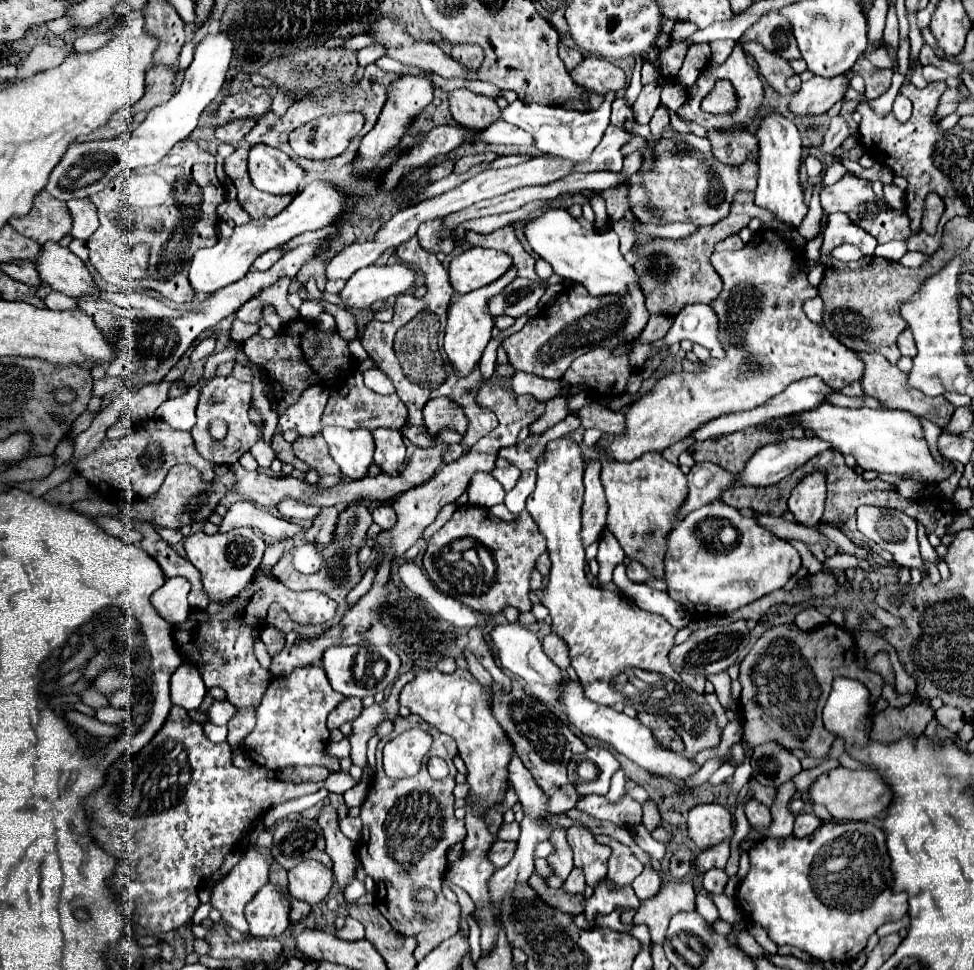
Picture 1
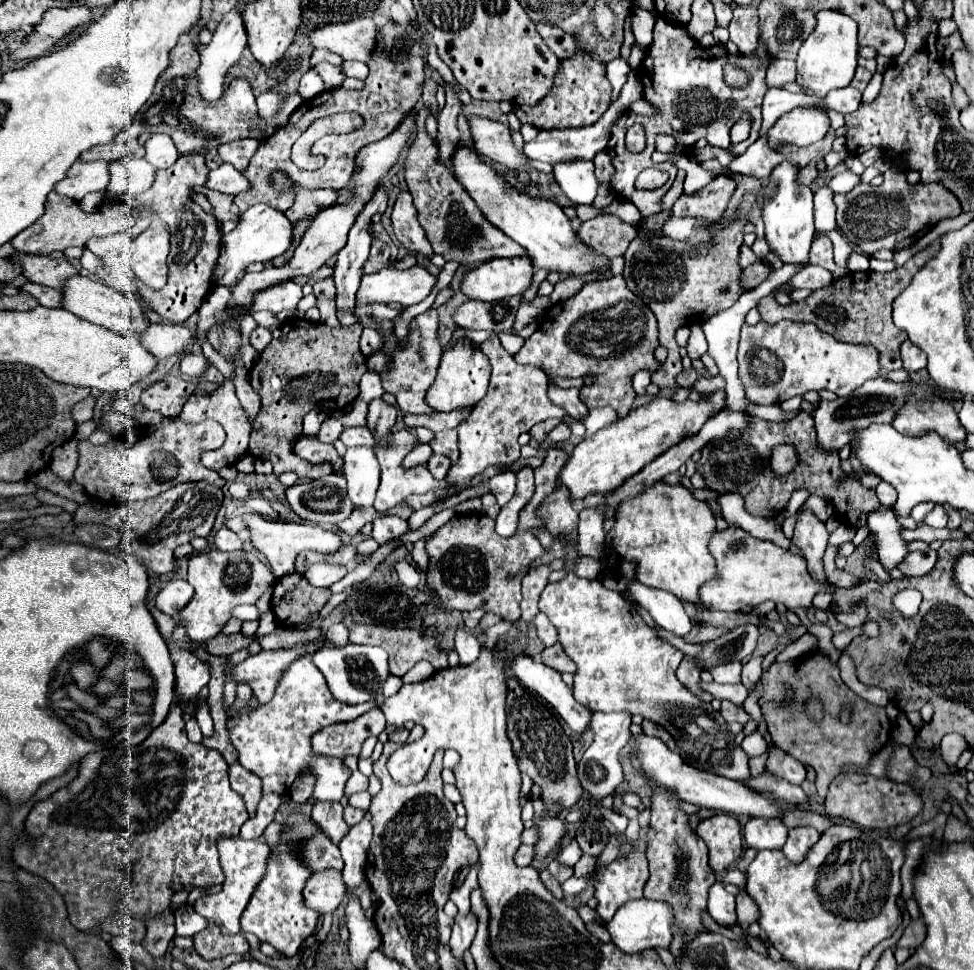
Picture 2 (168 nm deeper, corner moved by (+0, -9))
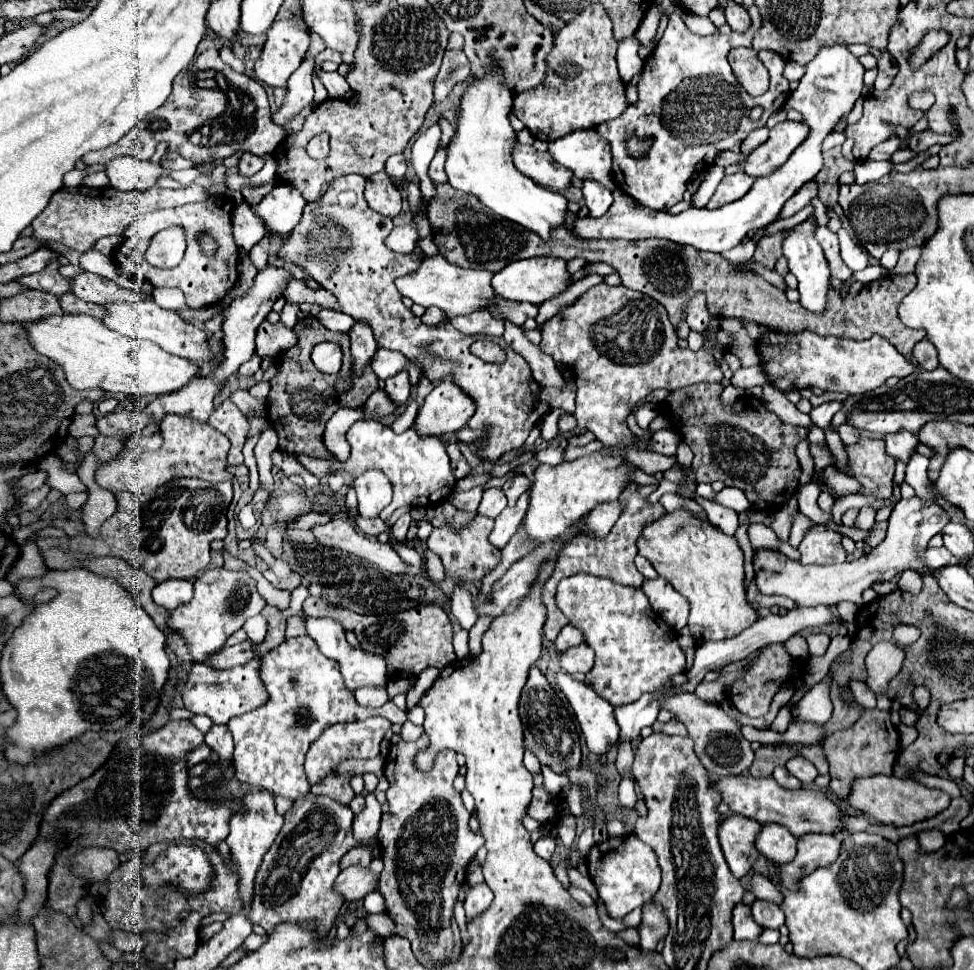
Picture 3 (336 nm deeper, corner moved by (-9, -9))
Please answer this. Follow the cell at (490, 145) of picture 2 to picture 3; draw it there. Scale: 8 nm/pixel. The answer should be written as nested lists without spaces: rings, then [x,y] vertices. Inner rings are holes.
[[[515,141],[513,145],[513,163],[527,177],[535,179],[535,183],[543,187],[553,187],[555,191],[569,187],[573,173],[565,171],[549,153],[537,151],[533,145],[525,145]]]

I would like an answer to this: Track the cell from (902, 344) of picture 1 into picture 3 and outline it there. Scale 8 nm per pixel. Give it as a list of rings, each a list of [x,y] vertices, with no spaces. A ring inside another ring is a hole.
[[[923,339],[923,341],[919,341],[915,345],[913,357],[921,365],[921,369],[935,369],[939,365],[939,361],[937,361],[937,349],[927,339]]]

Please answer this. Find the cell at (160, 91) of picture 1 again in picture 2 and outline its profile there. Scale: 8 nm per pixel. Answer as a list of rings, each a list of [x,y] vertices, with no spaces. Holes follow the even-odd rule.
[[[192,41],[176,45],[174,51],[172,51],[170,67],[160,75],[152,97],[136,113],[132,123],[126,129],[122,129],[110,145],[92,147],[92,149],[84,151],[80,155],[80,159],[82,161],[96,161],[96,159],[114,161],[114,159],[120,159],[120,157],[130,155],[130,153],[142,157],[144,149],[138,143],[138,137],[144,131],[146,133],[166,133],[166,135],[170,135],[174,139],[180,155],[208,151],[212,147],[220,147],[224,143],[230,143],[230,141],[236,141],[236,139],[246,139],[246,137],[252,137],[252,139],[258,139],[258,141],[264,139],[264,133],[262,133],[260,123],[258,123],[256,99],[254,99],[250,83],[244,77],[228,79],[222,97],[214,103],[204,103],[204,99],[200,99],[200,93],[198,93],[198,83],[194,83],[196,81],[196,67],[200,67],[198,45],[192,43]]]

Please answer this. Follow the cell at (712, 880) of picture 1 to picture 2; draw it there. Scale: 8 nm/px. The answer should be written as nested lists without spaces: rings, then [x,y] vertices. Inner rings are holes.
[[[716,883],[710,889],[708,897],[708,913],[710,917],[722,925],[722,927],[732,927],[736,925],[736,909],[734,909],[734,895],[730,895],[722,883]]]

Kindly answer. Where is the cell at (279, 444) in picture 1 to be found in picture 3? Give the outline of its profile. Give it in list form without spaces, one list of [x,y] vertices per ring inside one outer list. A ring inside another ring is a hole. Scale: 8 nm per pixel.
[[[303,317],[293,327],[297,335],[297,345],[285,351],[279,359],[279,371],[269,381],[271,391],[267,397],[267,419],[271,427],[279,433],[279,451],[289,455],[309,455],[309,457],[321,457],[335,461],[333,455],[329,455],[327,447],[323,447],[323,429],[333,415],[333,411],[341,407],[359,407],[367,401],[367,397],[377,391],[377,377],[371,367],[365,367],[361,375],[355,375],[355,359],[349,353],[349,335],[347,333],[335,333],[325,329],[315,317]],[[331,341],[337,343],[343,349],[343,367],[337,375],[321,373],[315,363],[311,361],[311,351],[317,343]]]

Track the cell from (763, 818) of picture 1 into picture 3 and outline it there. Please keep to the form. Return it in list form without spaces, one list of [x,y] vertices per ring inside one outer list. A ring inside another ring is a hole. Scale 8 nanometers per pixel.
[[[765,823],[757,835],[755,845],[759,853],[779,865],[789,863],[795,857],[795,837],[787,827],[781,827],[777,823]]]

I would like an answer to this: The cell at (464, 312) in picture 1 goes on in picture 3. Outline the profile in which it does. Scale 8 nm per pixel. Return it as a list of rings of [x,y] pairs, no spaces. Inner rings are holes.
[[[449,373],[425,397],[425,403],[415,419],[415,425],[417,431],[421,431],[421,435],[453,433],[465,427],[473,413],[473,399],[465,395],[465,391],[455,383],[455,377]]]

